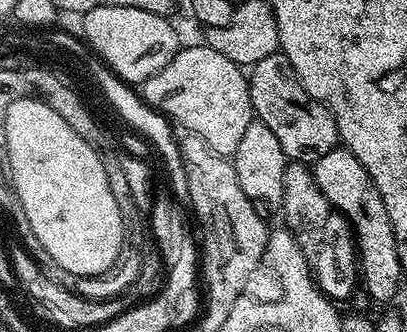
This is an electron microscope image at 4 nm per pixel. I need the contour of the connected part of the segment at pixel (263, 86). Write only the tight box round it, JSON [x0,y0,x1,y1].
[249,54,339,165]

